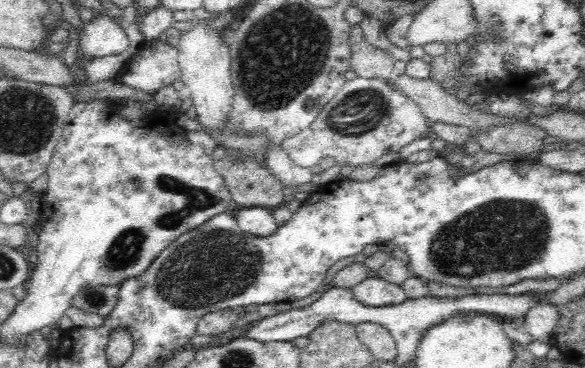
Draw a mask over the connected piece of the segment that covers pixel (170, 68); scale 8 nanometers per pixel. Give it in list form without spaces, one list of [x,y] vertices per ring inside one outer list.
[[[158,38],[144,41],[137,54],[122,68],[115,78],[137,90],[155,94],[161,87],[169,86],[181,76],[179,50]]]

